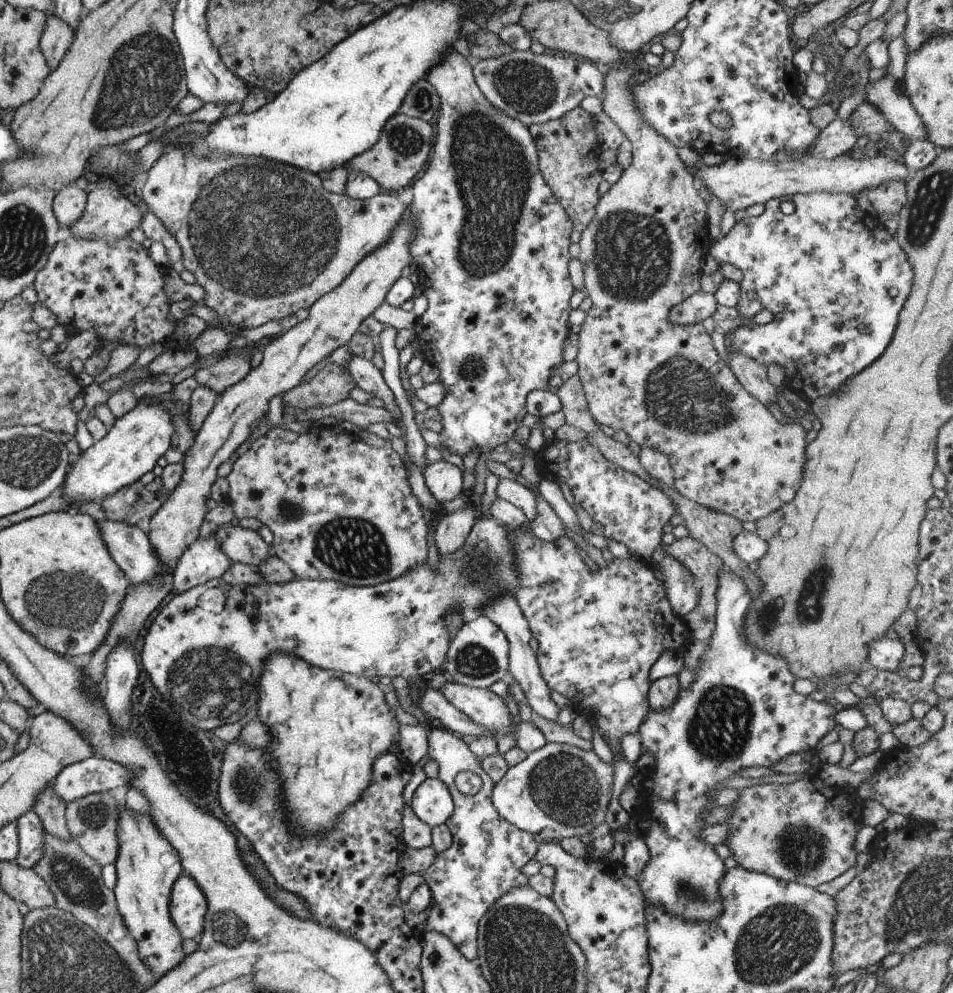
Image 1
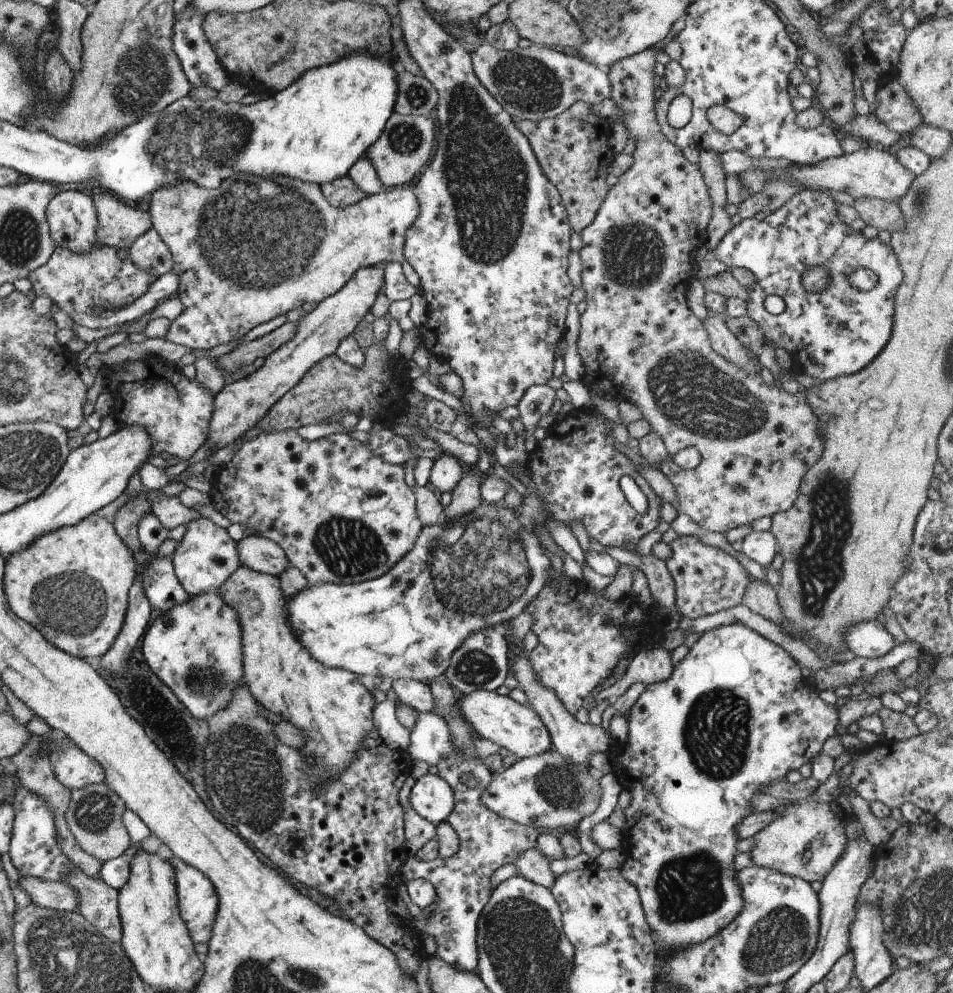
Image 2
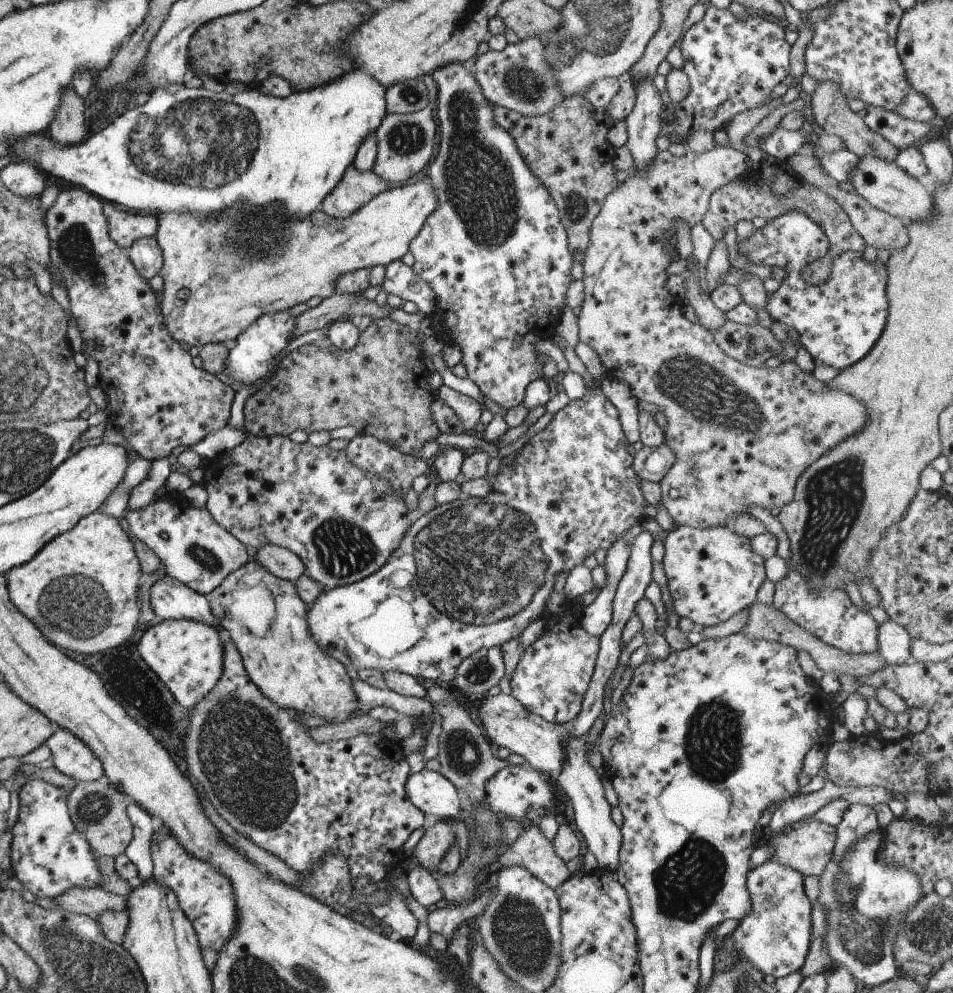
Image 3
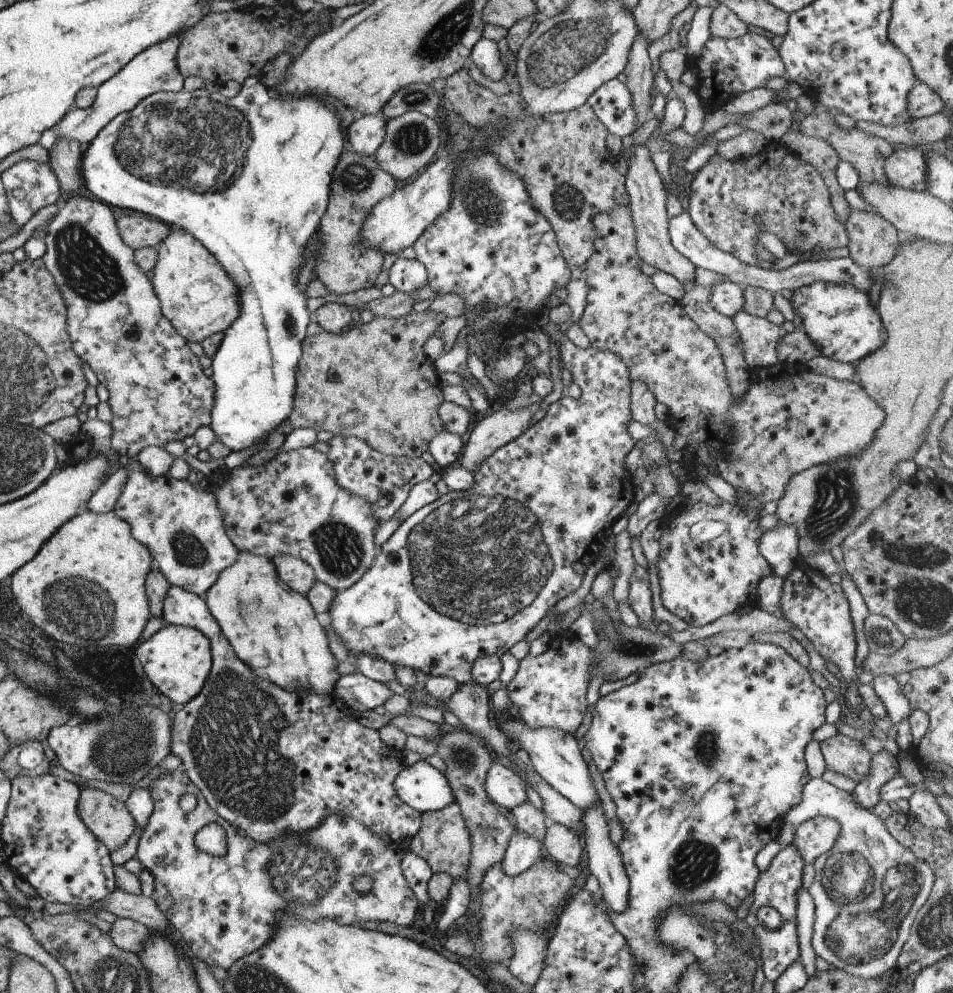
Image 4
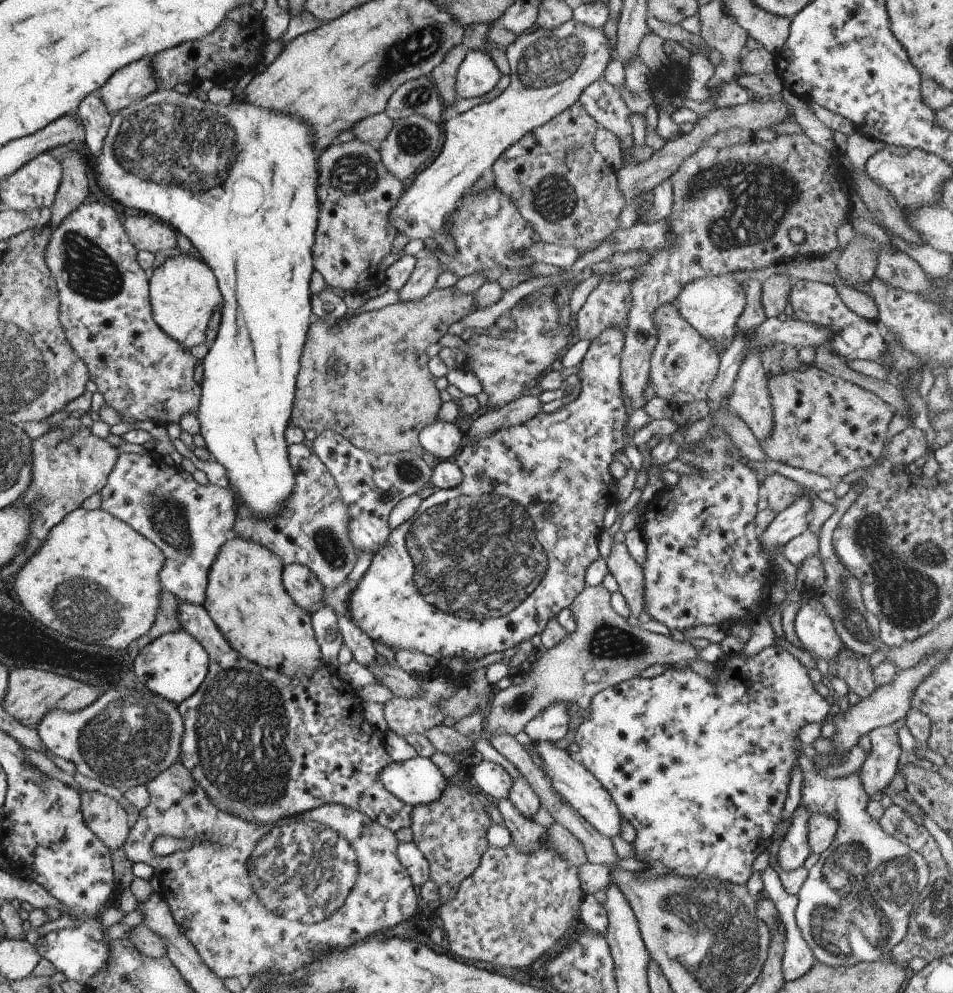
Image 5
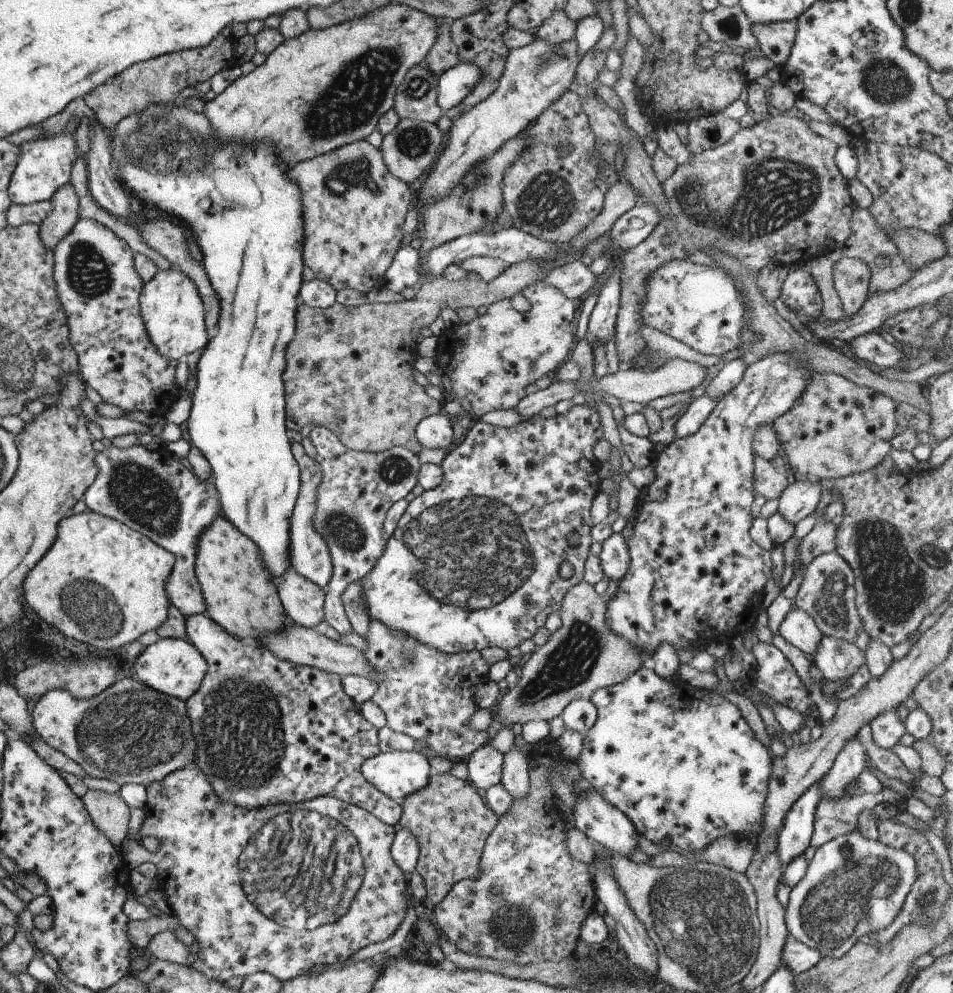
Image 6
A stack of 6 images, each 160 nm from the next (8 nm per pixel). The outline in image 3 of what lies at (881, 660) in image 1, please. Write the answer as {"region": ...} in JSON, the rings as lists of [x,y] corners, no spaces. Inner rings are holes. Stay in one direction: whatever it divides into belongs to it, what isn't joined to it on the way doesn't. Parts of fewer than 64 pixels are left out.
{"region":[[[781,556],[786,564],[786,574],[773,588],[772,606],[787,616],[791,622],[811,633],[823,644],[837,648],[845,654],[865,654],[877,651],[877,624],[869,613],[861,612],[853,606],[846,592],[839,590],[813,590],[805,584],[803,576],[789,568],[789,556]]]}

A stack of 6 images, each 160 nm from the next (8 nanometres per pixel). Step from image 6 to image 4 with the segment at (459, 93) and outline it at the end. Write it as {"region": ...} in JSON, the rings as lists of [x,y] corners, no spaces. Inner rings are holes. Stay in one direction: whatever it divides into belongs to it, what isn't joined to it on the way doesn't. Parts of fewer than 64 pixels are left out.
{"region":[[[483,37],[479,38],[473,44],[468,58],[479,69],[482,80],[487,78],[493,82],[497,82],[506,76],[506,68],[501,63],[497,44],[493,40],[487,40]]]}

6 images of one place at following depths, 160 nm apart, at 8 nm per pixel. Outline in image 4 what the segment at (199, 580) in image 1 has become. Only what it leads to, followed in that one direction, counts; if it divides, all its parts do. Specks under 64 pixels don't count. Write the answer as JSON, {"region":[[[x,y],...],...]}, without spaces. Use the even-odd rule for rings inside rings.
{"region":[[[126,459],[122,465],[127,468],[127,480],[119,492],[112,512],[129,526],[131,536],[149,550],[152,561],[169,586],[177,586],[204,600],[211,584],[217,580],[223,568],[235,562],[238,552],[225,535],[223,518],[217,508],[215,496],[209,490],[193,488],[187,480],[175,480],[167,473],[157,478],[149,478],[138,461]]]}

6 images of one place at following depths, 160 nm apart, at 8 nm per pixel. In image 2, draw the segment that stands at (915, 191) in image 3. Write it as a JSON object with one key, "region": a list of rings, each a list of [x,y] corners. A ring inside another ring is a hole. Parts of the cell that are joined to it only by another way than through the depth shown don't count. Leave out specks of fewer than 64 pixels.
{"region":[[[870,147],[861,148],[851,154],[841,154],[837,158],[827,158],[811,166],[795,165],[792,169],[786,170],[785,174],[789,180],[793,178],[793,182],[797,182],[799,186],[844,192],[853,199],[873,198],[883,202],[889,200],[895,204],[898,204],[899,198],[909,190],[914,177],[899,164],[896,156]]]}

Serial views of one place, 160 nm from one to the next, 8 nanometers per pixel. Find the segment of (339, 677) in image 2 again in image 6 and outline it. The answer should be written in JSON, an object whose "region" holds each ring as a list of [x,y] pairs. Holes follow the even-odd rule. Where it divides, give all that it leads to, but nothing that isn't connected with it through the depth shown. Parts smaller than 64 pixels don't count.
{"region":[[[221,516],[200,534],[196,545],[194,573],[205,603],[203,613],[242,642],[281,633],[286,615],[257,545]]]}

